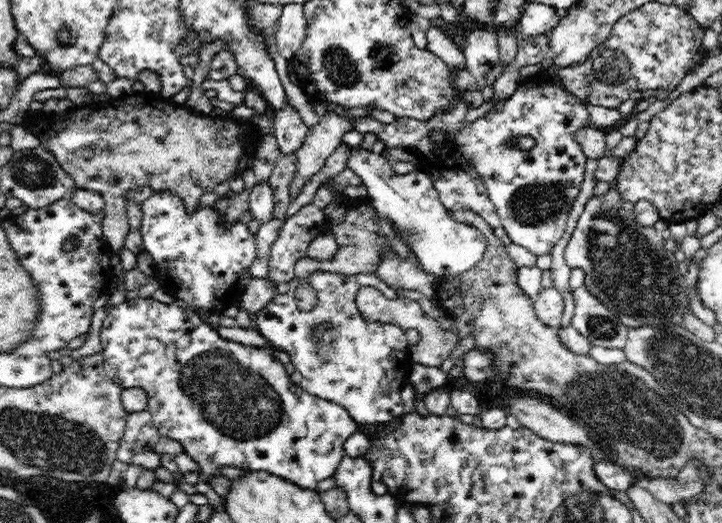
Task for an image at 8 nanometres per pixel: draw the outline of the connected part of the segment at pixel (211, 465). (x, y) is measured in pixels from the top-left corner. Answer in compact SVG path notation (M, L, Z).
M152 296L147 299L141 297L131 300L125 299L124 302L108 309L102 323L100 340L107 378L118 383L123 389L142 388L146 391L148 395L147 411L152 415L154 426L159 430L160 436L167 436L182 444L183 452L198 464L198 475L203 482L208 482L206 478L209 476L218 477L220 468L235 466L245 470L265 470L298 486L315 490L318 482L335 473L342 457L345 456L343 444L346 439L350 438L355 432L360 432L360 424L351 417L350 412L345 407L315 397L306 392L306 389L303 389L300 384L294 383L290 379L290 375L286 373L282 362L274 356L275 349L273 346L258 348L226 340L217 333L215 328L204 323L194 311L178 307L173 302L170 304L162 303L153 299Z

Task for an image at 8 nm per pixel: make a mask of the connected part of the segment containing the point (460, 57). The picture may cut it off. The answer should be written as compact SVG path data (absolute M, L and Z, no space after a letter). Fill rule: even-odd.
M432 26L426 30L426 49L441 58L458 72L466 70L465 54L458 50L448 33L442 28Z

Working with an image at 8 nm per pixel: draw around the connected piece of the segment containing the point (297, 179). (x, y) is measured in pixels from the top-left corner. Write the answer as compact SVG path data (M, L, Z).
M350 107L344 108L344 114L336 115L332 111L328 111L326 115L322 116L322 120L318 124L311 126L302 147L295 153L297 157L297 168L294 174L294 180L290 182L290 197L292 200L298 196L303 186L310 180L316 172L324 166L326 159L331 156L335 149L342 143L342 136L346 132L352 132L354 125L357 125L358 118L371 118L371 112L377 110L376 107Z

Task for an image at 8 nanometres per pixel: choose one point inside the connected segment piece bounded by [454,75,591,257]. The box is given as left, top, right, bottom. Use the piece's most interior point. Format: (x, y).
(534, 190)

